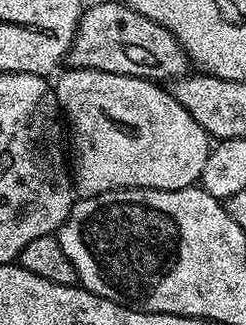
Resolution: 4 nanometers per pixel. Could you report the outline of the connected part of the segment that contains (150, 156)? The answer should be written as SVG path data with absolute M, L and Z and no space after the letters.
M68 68L61 71L56 78L57 80L54 80L56 100L60 103L66 128L70 133L70 175L72 187L77 197L97 196L119 188L157 188L158 190L173 192L174 190L193 187L199 181L202 166L206 166L206 158L210 151L210 137L206 130L202 130L202 126L198 126L198 122L194 122L194 118L190 118L190 114L186 114L186 110L182 110L182 106L178 106L178 102L167 87L161 86L154 80L144 80L141 76L123 76L102 70L82 70L81 68Z

